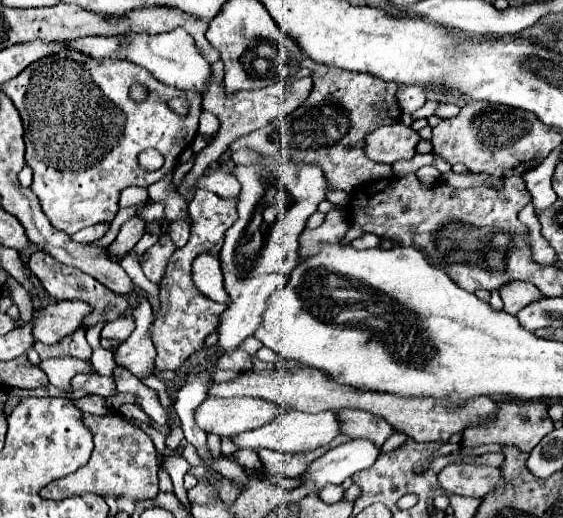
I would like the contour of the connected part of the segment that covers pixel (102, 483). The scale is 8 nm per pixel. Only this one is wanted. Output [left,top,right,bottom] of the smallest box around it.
[42,414,160,500]

